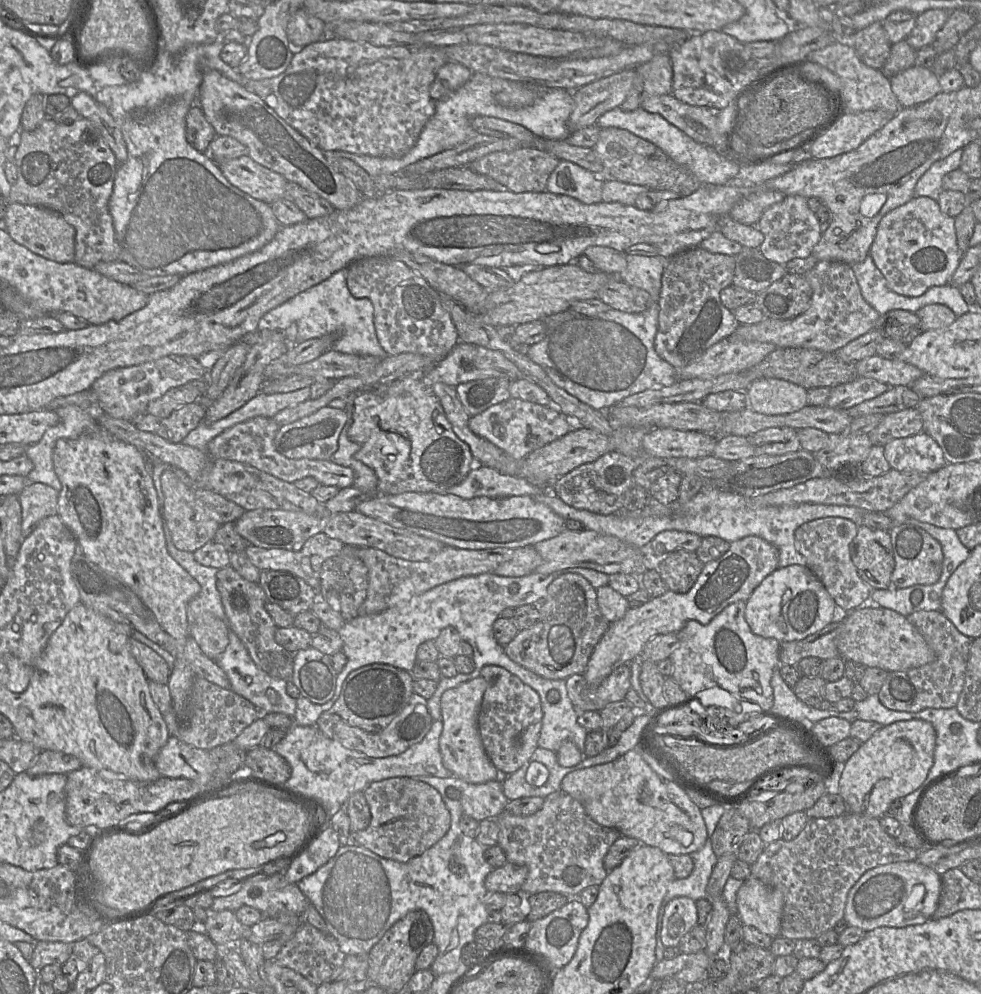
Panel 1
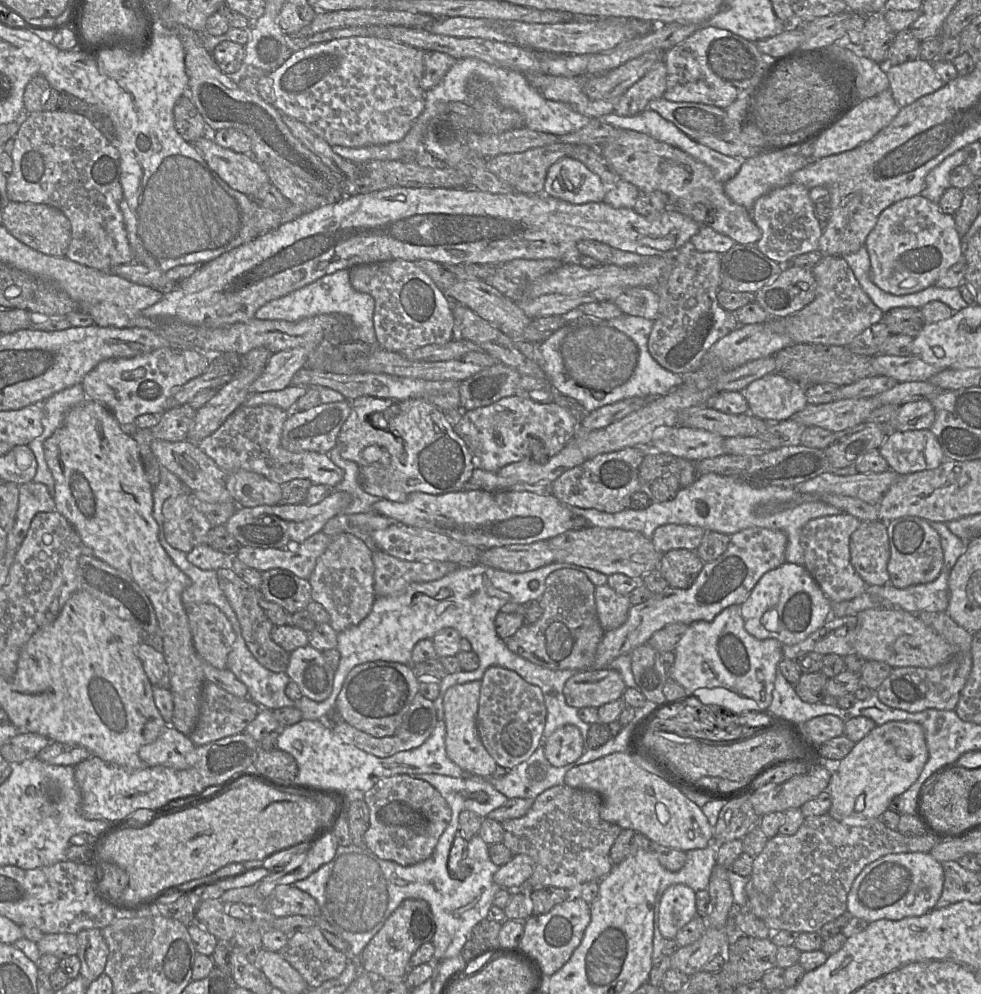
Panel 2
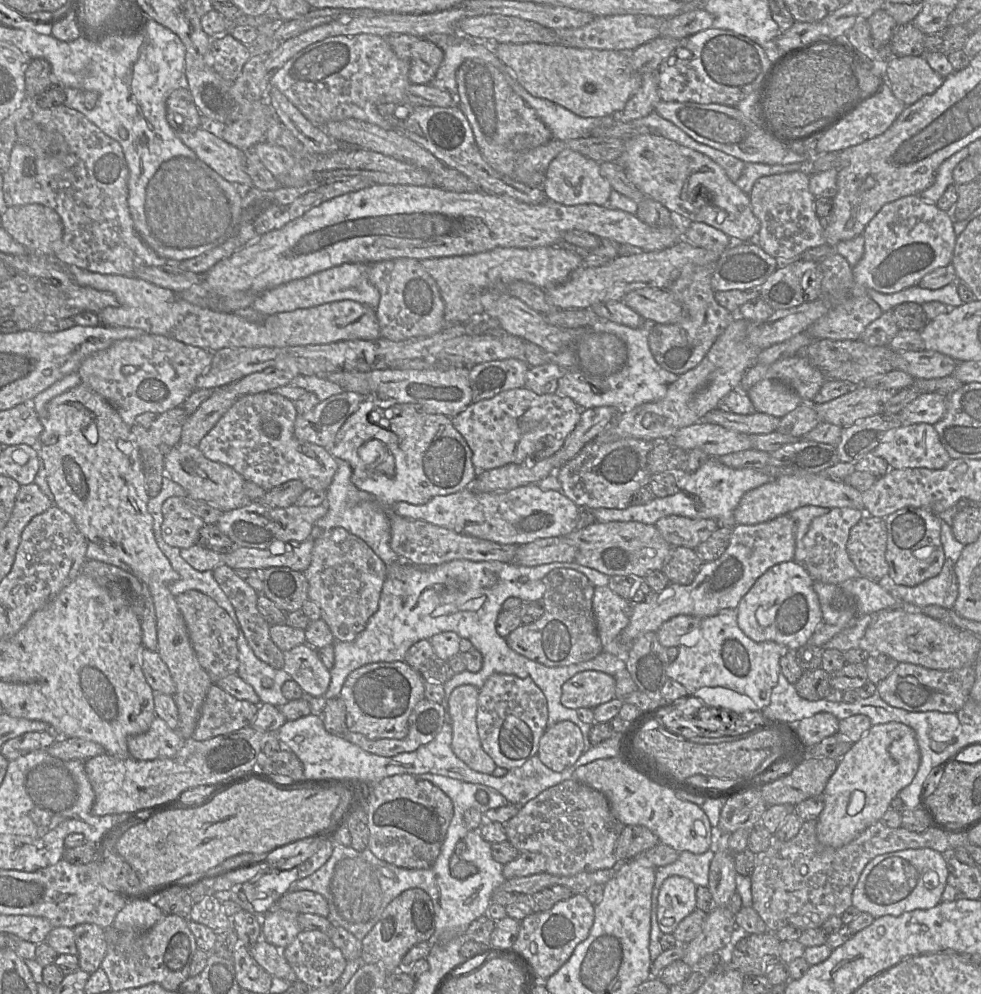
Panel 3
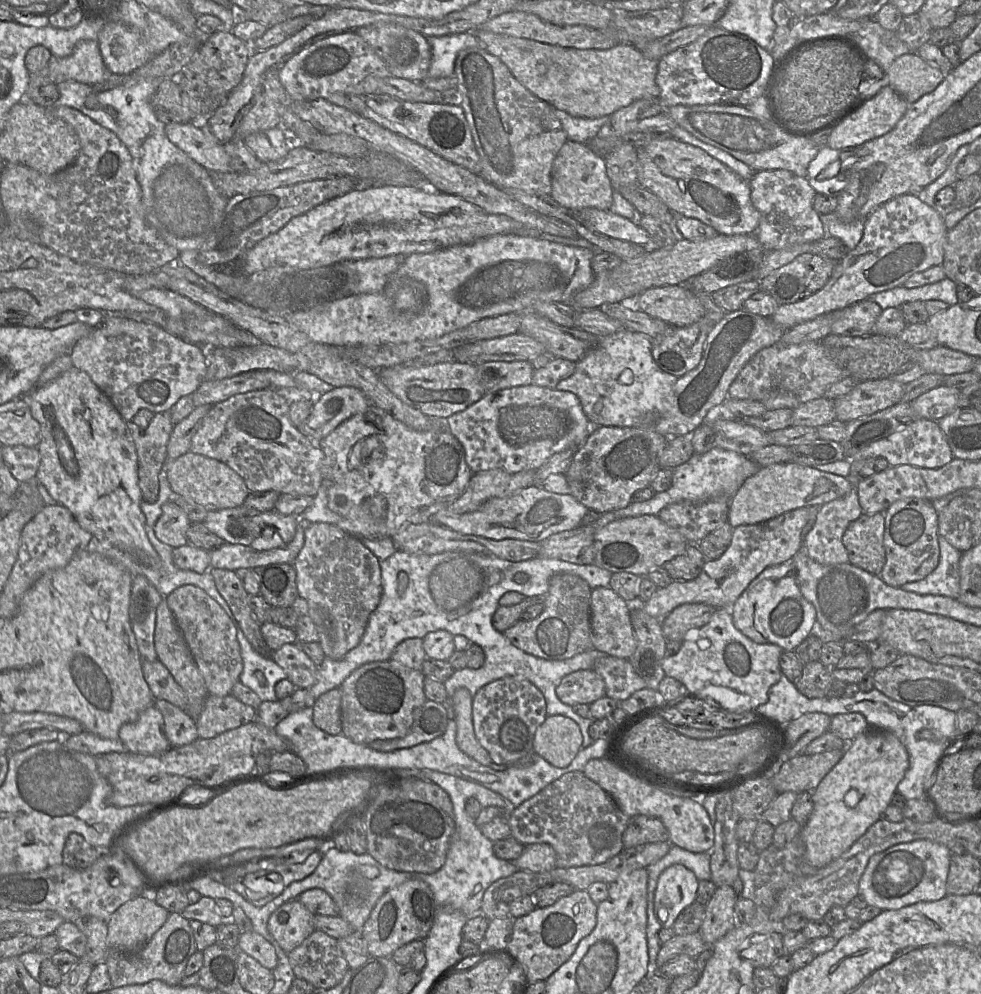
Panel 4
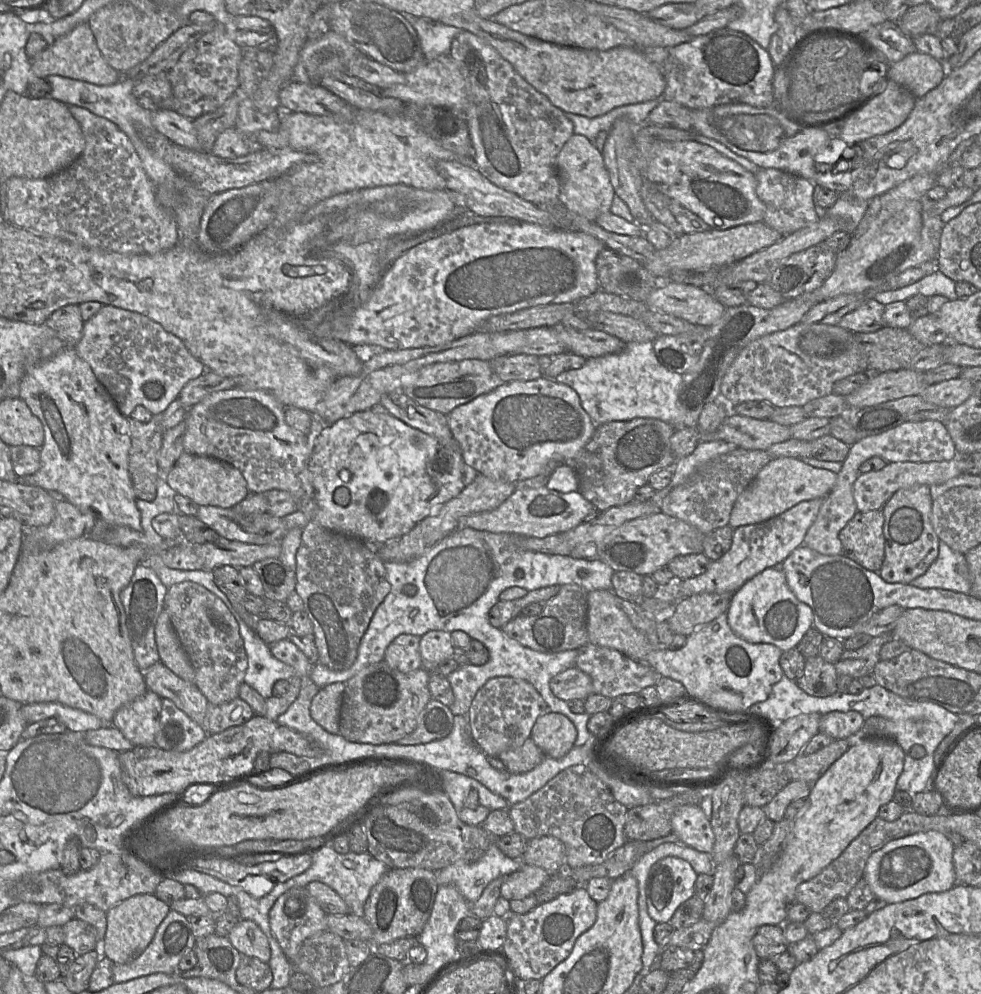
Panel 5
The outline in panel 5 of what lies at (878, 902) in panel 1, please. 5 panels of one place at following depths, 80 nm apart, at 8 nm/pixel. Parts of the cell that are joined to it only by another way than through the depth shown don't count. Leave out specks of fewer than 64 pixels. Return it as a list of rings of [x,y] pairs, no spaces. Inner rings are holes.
[[[938,831],[920,832],[892,840],[870,855],[862,878],[875,898],[887,904],[914,899],[925,893],[944,892],[956,885],[954,848],[949,838]]]

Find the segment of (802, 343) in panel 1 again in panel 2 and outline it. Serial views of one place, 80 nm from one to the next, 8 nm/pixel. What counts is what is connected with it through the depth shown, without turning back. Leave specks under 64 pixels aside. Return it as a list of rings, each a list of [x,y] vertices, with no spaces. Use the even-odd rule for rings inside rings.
[[[825,256],[811,271],[816,282],[814,299],[795,314],[770,318],[766,323],[774,333],[787,335],[792,344],[848,346],[865,329],[881,321],[883,312],[862,290],[841,256]]]

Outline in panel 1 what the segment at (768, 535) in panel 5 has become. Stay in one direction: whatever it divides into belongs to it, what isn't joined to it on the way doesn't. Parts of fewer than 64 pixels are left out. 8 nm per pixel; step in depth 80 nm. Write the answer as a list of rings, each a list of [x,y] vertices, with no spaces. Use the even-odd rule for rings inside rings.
[[[747,536],[731,542],[729,550],[719,559],[704,564],[697,581],[687,593],[668,590],[639,607],[629,607],[622,619],[609,626],[595,647],[584,672],[589,687],[597,687],[617,667],[640,659],[643,648],[655,636],[678,633],[691,620],[707,625],[728,605],[746,601],[754,589],[779,568],[778,562],[776,547],[760,537]]]

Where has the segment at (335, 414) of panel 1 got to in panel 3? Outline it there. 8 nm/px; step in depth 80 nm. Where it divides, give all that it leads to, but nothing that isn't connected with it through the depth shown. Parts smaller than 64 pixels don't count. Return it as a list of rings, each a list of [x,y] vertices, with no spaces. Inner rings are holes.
[[[344,390],[320,401],[307,413],[297,415],[294,423],[295,437],[329,450],[341,426],[359,408],[365,397]]]

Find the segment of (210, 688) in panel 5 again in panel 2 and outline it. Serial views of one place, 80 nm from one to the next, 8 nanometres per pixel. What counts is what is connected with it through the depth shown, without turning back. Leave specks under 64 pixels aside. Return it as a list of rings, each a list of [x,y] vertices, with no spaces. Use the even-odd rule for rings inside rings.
[[[188,604],[186,614],[194,648],[200,658],[218,669],[227,668],[227,657],[236,634],[225,614],[215,605]]]

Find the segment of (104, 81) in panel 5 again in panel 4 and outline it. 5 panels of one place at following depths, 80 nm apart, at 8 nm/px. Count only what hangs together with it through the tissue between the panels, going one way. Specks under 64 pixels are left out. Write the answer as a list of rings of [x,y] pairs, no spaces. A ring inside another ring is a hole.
[[[81,40],[77,43],[72,53],[66,57],[51,56],[47,65],[36,73],[29,74],[29,83],[26,92],[22,95],[20,103],[33,103],[33,97],[38,89],[47,83],[58,84],[63,81],[77,81],[84,84],[100,84],[108,77],[97,40]]]

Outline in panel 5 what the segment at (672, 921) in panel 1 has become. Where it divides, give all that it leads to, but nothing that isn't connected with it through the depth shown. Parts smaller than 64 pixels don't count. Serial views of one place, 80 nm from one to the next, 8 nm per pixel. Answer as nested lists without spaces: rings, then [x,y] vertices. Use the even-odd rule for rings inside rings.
[[[668,856],[657,861],[650,869],[647,878],[646,898],[650,917],[656,923],[669,922],[676,909],[695,895],[697,873],[685,860]]]

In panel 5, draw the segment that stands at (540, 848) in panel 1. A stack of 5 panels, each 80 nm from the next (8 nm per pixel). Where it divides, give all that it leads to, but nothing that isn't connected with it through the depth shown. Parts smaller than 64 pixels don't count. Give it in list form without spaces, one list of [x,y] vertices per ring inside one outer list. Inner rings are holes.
[[[584,764],[574,765],[561,771],[541,789],[508,808],[514,831],[526,839],[554,836],[563,842],[566,849],[566,869],[601,864],[610,853],[621,847],[626,842],[624,827],[627,811],[628,808],[614,798],[607,785]]]

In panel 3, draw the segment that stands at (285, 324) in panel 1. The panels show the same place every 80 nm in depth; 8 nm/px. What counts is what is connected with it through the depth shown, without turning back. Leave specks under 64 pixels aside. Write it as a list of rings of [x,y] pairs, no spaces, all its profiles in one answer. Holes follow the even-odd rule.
[[[344,263],[304,278],[289,281],[259,294],[250,307],[264,316],[341,300],[353,300],[376,309],[380,293],[369,280],[368,267],[369,263]]]

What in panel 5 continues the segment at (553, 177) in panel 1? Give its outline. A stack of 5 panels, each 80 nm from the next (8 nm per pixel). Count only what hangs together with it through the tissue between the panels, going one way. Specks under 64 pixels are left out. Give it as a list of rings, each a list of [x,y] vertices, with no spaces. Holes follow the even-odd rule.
[[[573,134],[564,144],[557,157],[557,169],[560,181],[559,201],[569,211],[595,221],[598,216],[610,210],[615,193],[602,154],[585,136]]]

